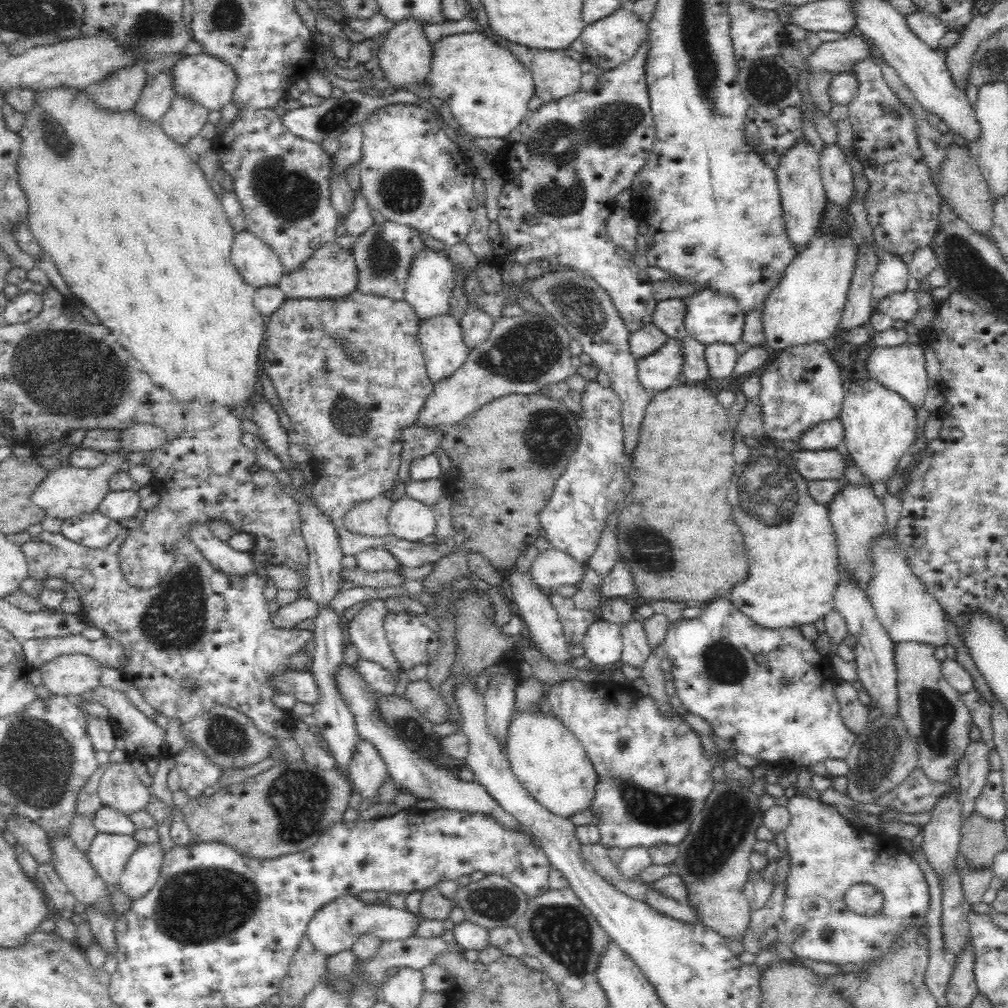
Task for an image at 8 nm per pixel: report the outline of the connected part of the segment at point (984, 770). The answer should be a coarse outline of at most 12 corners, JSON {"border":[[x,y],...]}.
{"border":[[970,742],[957,766],[963,819],[991,771],[991,747]]}

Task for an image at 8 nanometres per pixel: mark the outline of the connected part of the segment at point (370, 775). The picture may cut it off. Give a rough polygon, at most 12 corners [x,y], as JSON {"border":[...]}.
{"border":[[356,742],[347,777],[361,800],[378,802],[390,778],[377,748]]}

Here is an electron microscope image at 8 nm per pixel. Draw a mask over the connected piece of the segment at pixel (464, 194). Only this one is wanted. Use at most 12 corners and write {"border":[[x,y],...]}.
{"border":[[388,104],[361,123],[361,191],[446,247],[479,204],[433,113]]}

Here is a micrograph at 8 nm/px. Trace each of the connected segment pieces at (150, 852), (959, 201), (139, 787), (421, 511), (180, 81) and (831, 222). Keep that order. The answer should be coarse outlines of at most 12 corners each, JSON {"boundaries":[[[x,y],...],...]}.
{"boundaries":[[[138,843],[118,886],[132,899],[160,874],[164,848]],[[952,144],[938,194],[989,236],[994,197],[966,146]],[[130,762],[100,778],[102,804],[126,815],[151,797]],[[404,495],[390,506],[391,535],[418,541],[434,534],[431,505]],[[182,54],[169,70],[174,97],[210,111],[238,81],[224,62]],[[826,201],[816,237],[848,236],[854,216],[848,205]]]}

